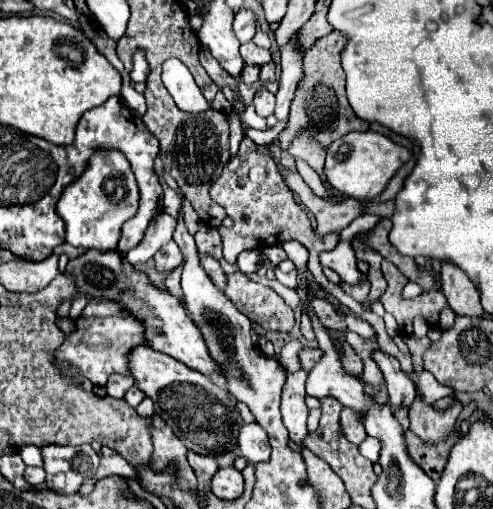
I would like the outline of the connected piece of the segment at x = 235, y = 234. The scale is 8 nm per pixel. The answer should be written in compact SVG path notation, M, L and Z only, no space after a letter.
M242 139L238 153L234 157L230 157L230 161L224 165L224 171L222 171L220 179L214 181L214 185L210 187L210 195L212 195L212 199L216 203L220 203L226 209L228 217L234 221L232 227L218 227L220 237L222 237L222 253L224 253L224 259L228 263L236 263L238 253L244 251L244 249L264 249L264 247L270 247L270 245L282 245L284 241L290 241L290 239L300 241L310 251L310 271L312 271L314 281L326 293L330 293L334 299L338 299L340 305L344 305L344 307L356 311L358 315L362 315L374 327L374 331L378 333L378 347L382 351L390 353L390 355L396 355L404 373L412 371L412 359L410 359L410 355L404 355L404 353L398 351L398 347L394 345L392 337L386 333L384 319L378 317L378 315L374 315L374 313L360 311L360 303L356 299L352 299L350 295L346 295L344 291L340 291L338 285L330 283L324 277L322 265L318 261L318 253L332 251L338 245L336 243L338 241L336 233L320 237L320 235L316 235L312 231L310 219L306 217L306 213L294 201L294 195L286 187L286 183L282 181L282 177L280 177L280 173L276 169L276 163L272 161L272 157L258 153L258 145L252 139Z

